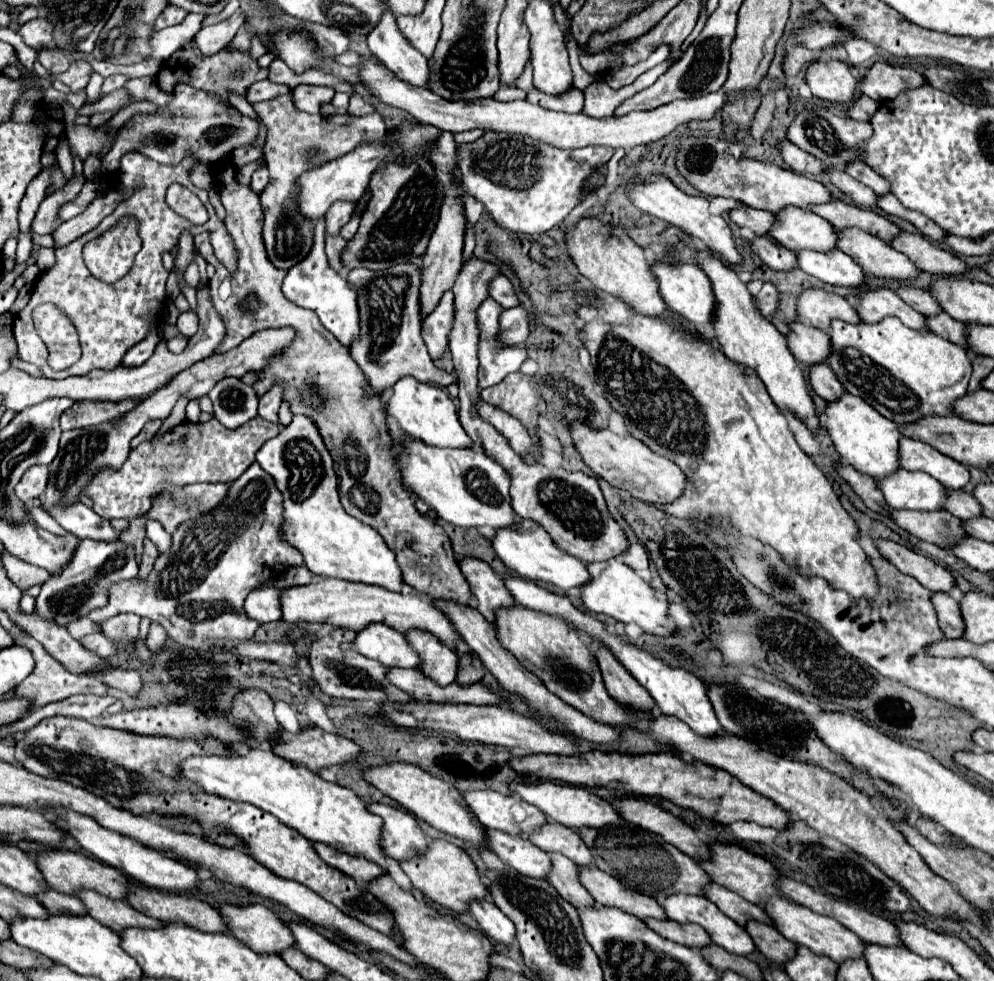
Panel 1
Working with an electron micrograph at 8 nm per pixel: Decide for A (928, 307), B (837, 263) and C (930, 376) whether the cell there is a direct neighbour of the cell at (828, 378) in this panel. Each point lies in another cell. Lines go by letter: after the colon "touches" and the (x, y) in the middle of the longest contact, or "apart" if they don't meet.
A: apart
B: apart
C: touches (835, 375)

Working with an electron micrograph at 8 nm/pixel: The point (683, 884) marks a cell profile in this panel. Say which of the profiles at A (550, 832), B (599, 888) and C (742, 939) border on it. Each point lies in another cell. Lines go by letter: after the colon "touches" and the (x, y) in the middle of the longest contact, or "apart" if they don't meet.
A: touches (585, 845)
B: touches (624, 883)
C: touches (681, 893)

